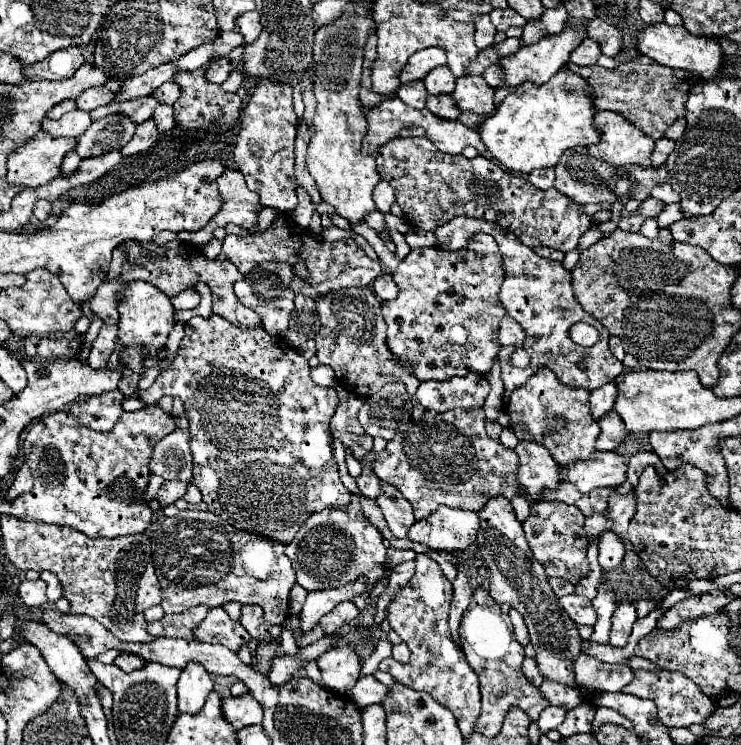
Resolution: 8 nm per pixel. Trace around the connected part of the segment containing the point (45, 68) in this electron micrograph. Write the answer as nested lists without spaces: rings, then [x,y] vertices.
[[[65,48],[49,54],[49,58],[29,66],[25,74],[33,80],[65,80],[85,62],[81,48]]]

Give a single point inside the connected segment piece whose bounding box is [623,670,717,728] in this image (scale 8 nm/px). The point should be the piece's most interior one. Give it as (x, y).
(680, 702)

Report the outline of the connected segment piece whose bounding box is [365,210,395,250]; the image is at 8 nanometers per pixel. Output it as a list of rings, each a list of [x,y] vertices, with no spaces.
[[[375,210],[375,212],[371,212],[369,216],[365,216],[365,222],[381,236],[381,240],[385,242],[385,246],[389,248],[389,250],[395,250],[395,242],[391,240],[391,236],[389,236],[389,232],[387,232],[387,224],[385,224],[385,218],[383,218],[383,214],[379,212],[379,210]]]

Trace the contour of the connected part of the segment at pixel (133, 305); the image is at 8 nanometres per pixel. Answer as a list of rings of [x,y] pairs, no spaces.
[[[129,282],[129,286],[123,290],[123,300],[119,304],[119,340],[125,346],[143,344],[147,348],[147,356],[153,356],[161,346],[165,346],[169,332],[175,326],[175,310],[171,304],[171,298],[157,290],[155,286],[147,282]]]

